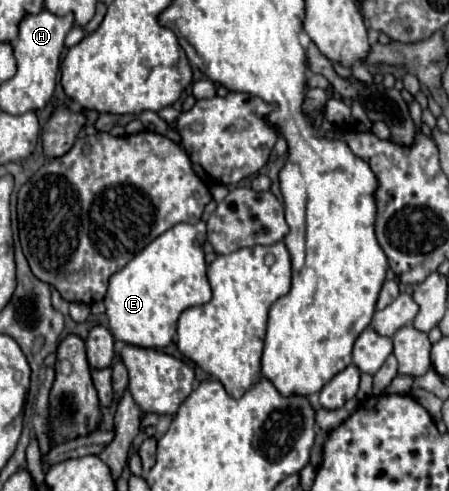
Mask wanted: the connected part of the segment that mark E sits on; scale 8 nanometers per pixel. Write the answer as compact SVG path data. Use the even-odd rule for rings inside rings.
M177 223L163 235L153 239L139 255L135 255L121 271L111 275L105 295L109 329L115 339L137 347L163 349L171 343L179 315L211 299L207 281L208 264L203 246L206 223Z

